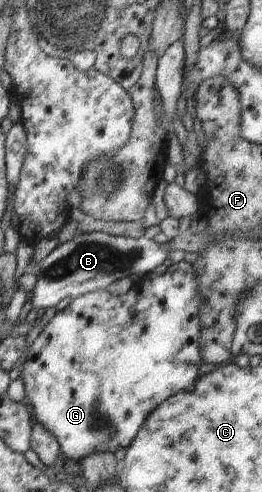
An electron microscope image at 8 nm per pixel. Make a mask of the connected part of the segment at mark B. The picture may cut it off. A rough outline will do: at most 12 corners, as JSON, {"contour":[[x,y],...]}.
{"contour":[[201,230],[159,244],[94,231],[35,268],[32,308],[150,274],[171,250],[199,252]]}

